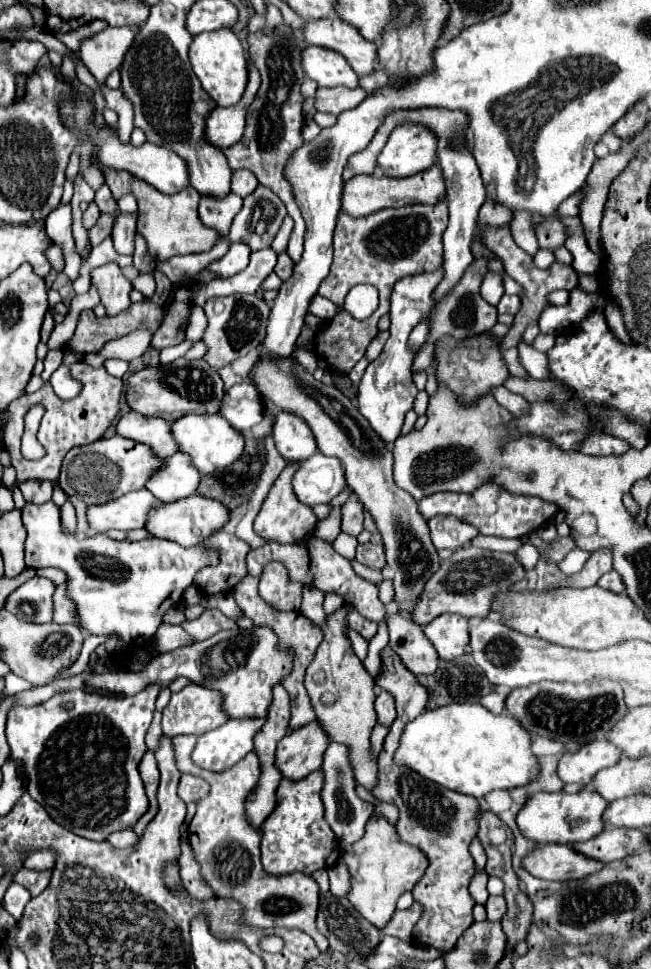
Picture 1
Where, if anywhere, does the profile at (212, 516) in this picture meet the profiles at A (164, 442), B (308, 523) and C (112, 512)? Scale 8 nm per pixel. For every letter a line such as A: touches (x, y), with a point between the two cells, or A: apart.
A: apart
B: apart
C: touches (147, 514)

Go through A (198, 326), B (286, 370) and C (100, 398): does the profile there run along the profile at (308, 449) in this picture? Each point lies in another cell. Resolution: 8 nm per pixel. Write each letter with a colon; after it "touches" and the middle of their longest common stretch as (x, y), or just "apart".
A: apart
B: touches (307, 425)
C: apart

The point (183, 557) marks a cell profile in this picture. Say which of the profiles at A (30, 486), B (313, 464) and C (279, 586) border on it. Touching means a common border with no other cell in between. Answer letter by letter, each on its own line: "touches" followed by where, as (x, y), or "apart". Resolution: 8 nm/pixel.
A: touches (38, 504)
B: apart
C: apart

